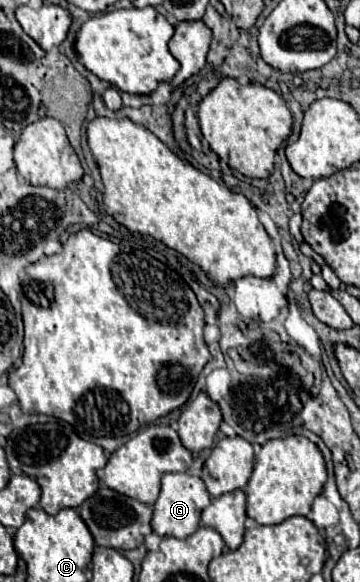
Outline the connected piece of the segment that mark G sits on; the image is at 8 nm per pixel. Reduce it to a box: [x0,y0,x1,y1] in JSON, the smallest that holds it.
[152,473,210,539]

